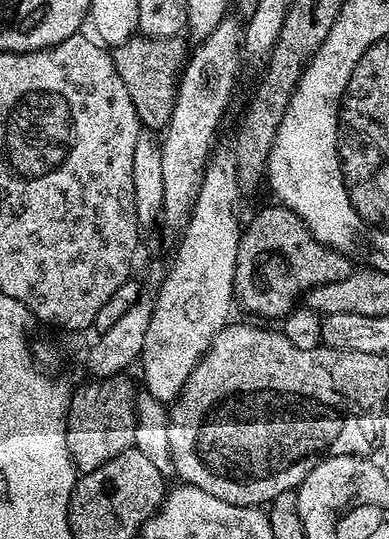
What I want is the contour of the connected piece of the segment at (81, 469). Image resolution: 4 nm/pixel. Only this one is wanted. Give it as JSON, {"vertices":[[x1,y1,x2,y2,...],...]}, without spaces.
{"vertices":[[128,375,90,379,69,397,67,450,78,473,84,474,111,462,115,454,133,447,135,438,135,391]]}

